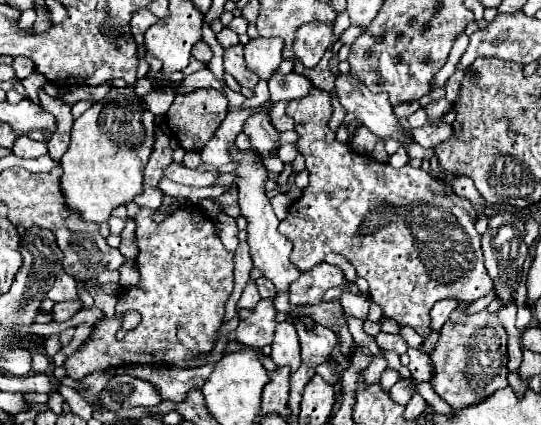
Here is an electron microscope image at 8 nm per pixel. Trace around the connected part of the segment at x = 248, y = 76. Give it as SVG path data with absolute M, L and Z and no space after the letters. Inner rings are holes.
M241 43L225 49L223 61L225 61L225 73L231 73L239 81L241 87L255 87L257 85L259 78L245 67L243 45Z

